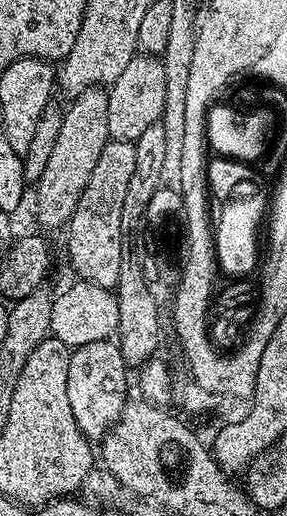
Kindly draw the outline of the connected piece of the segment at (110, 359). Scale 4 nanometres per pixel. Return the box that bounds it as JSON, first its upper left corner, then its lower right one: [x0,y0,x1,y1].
[67,340,129,438]

